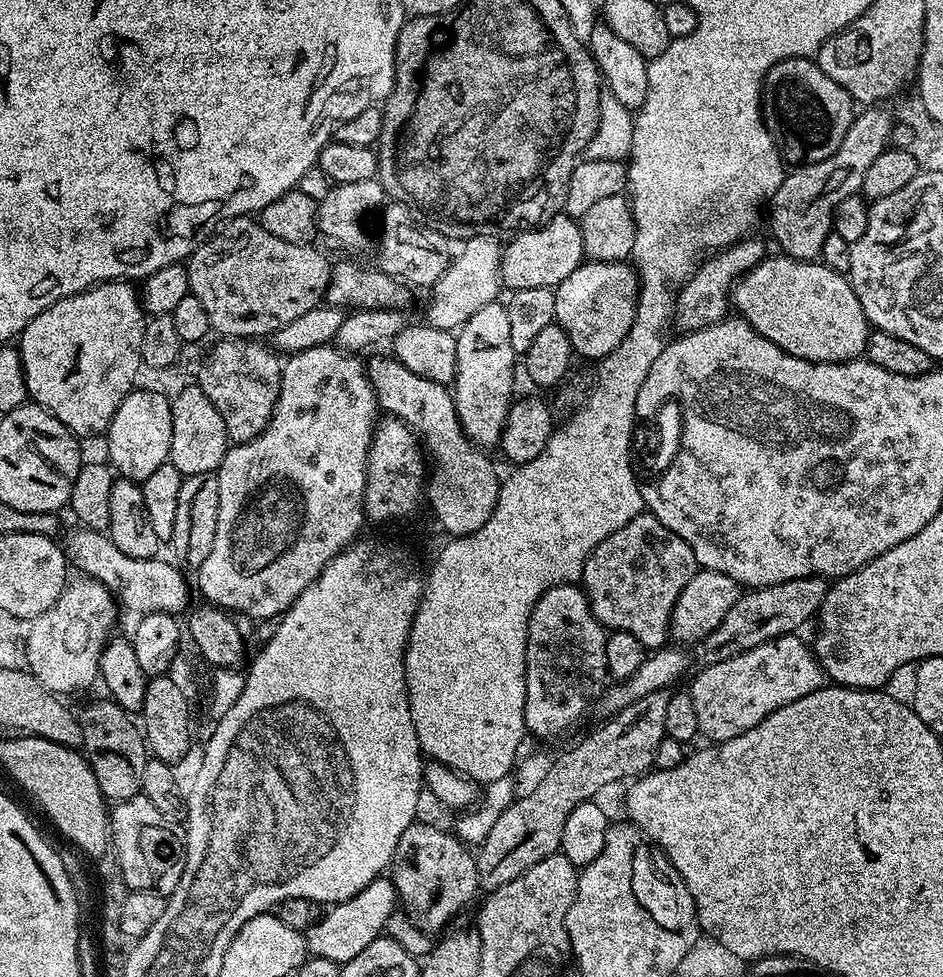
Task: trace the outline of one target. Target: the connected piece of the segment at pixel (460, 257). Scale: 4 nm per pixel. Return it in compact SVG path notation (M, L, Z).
M475 236L459 245L460 253L451 257L448 269L430 289L432 297L424 308L423 323L447 332L459 330L472 314L493 303L502 289L500 253L502 244L494 236Z

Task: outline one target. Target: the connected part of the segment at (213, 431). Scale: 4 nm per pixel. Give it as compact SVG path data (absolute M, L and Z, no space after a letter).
M196 382L186 385L177 396L173 395L171 402L174 435L170 438L169 461L183 477L215 473L230 447L226 422L222 422L222 414L214 410L214 402L206 398L206 394Z

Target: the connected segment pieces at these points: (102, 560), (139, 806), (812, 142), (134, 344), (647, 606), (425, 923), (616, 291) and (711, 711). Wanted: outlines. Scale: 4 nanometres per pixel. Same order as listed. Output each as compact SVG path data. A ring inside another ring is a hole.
M76 526L76 529L62 540L64 555L77 573L105 584L121 605L140 616L155 612L180 614L189 607L188 580L175 563L167 564L164 558L126 558L118 546L104 532L95 532L92 528ZM185 607L185 608L184 608ZM184 608L184 609L183 609Z
M141 794L113 803L110 808L110 848L116 851L118 876L131 890L154 890L171 894L178 886L184 869L186 840L176 833L177 825L168 820Z
M807 56L786 58L775 64L764 76L762 93L762 111L764 123L772 133L777 146L782 145L782 156L793 165L817 164L846 138L854 119L854 101L849 92L842 90L830 74L822 71L815 59Z
M122 280L98 284L86 292L62 298L42 310L42 314L31 320L18 337L31 403L41 404L77 438L96 436L99 432L100 435L107 433L122 398L126 398L129 392L133 391L137 383L136 375L142 372L140 355L145 319L144 305L137 289Z
M645 510L639 516L630 518L622 530L614 530L614 534L598 542L590 558L586 558L582 587L594 618L598 618L605 629L634 634L634 638L638 638L646 650L655 650L669 643L674 604L678 602L682 590L686 590L686 582L690 582L697 571L694 550L690 550L690 546L686 546L686 542L682 542L674 530L666 530L658 518Z
M413 822L410 826L406 826L406 830L402 830L402 838L398 838L398 846L394 846L390 879L408 919L413 920L423 932L432 934L432 926L443 926L447 929L455 921L452 919L475 898L476 892L481 891L481 886L478 882L476 858L470 851L469 845L451 831L443 832L432 824L420 823Z
M581 262L574 274L566 274L554 291L554 323L566 330L566 338L570 338L570 346L577 357L585 356L599 362L630 334L630 322L634 322L640 293L640 278L631 263Z
M796 634L780 636L774 642L754 646L736 657L727 658L724 662L708 668L701 667L697 671L690 691L694 711L698 714L701 737L709 736L709 741L712 742L738 738L746 734L746 730L754 730L754 726L774 714L774 710L782 710L782 706L790 706L790 702L798 702L798 698L806 698L806 694L814 694L814 690L825 687L826 677L815 651L809 645L807 648L798 637L800 636Z

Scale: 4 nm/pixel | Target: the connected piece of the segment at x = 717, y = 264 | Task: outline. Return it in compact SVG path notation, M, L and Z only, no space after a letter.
M756 239L739 240L731 248L709 255L697 268L694 275L682 285L676 298L676 311L674 313L675 327L680 327L681 333L697 332L706 326L717 324L719 320L725 319L729 315L730 293L735 288L737 280L765 259L764 244Z

